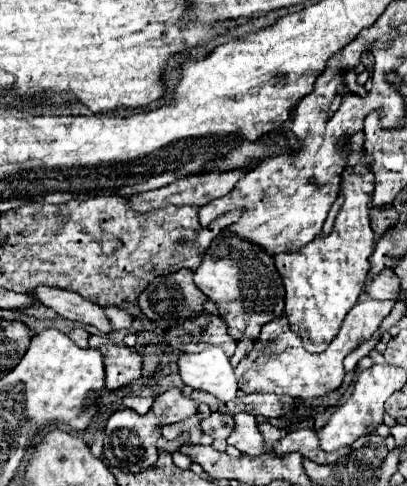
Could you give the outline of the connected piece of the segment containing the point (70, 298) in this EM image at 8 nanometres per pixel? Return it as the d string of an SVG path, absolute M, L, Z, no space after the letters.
M37 286L33 290L33 296L41 304L55 310L63 318L77 320L77 322L83 322L83 324L91 324L99 332L105 332L105 334L113 330L105 312L103 312L103 308L99 304L93 304L93 302L81 298L75 292L61 290L61 288L49 288L49 286Z

